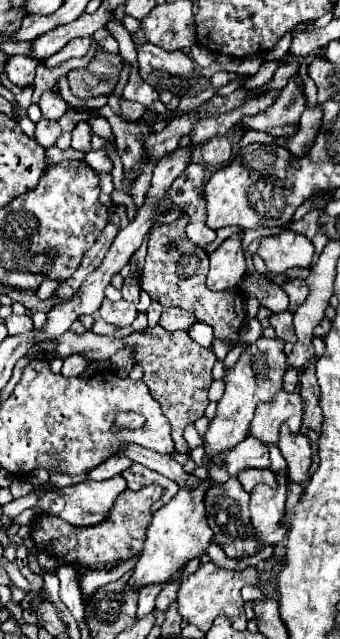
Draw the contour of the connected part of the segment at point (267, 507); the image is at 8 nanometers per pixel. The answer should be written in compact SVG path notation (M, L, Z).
M279 470L277 488L267 484L257 484L251 490L251 522L259 530L261 546L277 544L285 538L287 528L281 524L285 514L285 496L287 496L287 472Z

